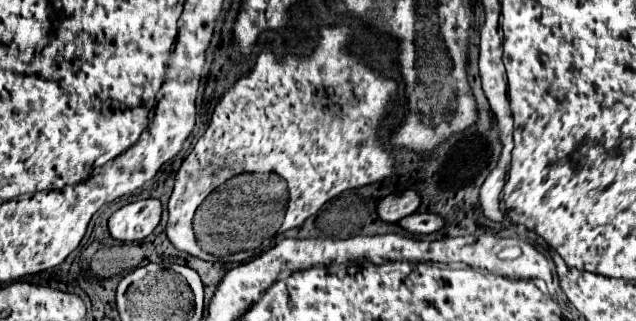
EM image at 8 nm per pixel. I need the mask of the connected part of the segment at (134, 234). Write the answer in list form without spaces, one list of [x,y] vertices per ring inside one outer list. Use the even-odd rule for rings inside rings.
[[[156,198],[132,202],[116,210],[108,220],[112,238],[122,242],[140,242],[158,226],[162,218],[162,204]]]

